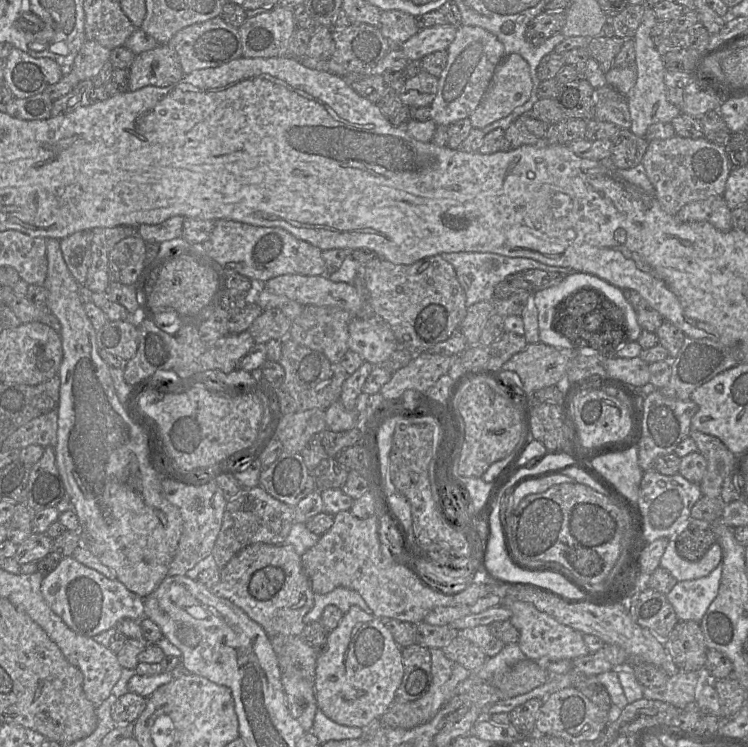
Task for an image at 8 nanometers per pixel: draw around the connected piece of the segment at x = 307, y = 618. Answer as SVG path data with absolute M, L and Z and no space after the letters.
M337 587L327 594L314 594L314 606L304 616L304 625L319 621L326 606L334 605L345 614L350 607L358 606L368 614L373 615L363 598L354 590Z

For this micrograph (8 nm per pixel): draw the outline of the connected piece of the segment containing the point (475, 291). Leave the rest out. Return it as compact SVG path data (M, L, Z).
M454 252L439 255L453 266L457 280L464 291L467 308L477 302L492 301L492 294L495 286L511 274L534 269L559 274L580 273L570 268L549 266L529 258L508 257L494 253Z

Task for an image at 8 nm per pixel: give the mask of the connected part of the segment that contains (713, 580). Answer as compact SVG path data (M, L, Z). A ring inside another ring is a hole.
M721 561L709 575L677 582L666 595L679 621L701 622L708 607L718 594L722 570Z

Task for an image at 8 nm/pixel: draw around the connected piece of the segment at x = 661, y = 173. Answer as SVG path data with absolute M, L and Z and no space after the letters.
M675 135L669 139L652 140L642 164L653 185L656 199L670 215L676 215L688 203L723 195L731 171L725 147L713 144L704 137L690 139Z

